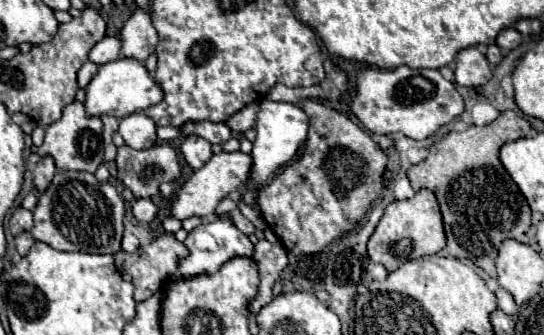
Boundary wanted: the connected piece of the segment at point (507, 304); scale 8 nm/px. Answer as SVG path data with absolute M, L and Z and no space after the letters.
M498 290L496 292L496 296L498 296L498 308L500 310L504 310L508 316L512 316L512 314L516 314L518 312L518 306L516 306L516 302L514 302L514 298L506 292L506 290Z

